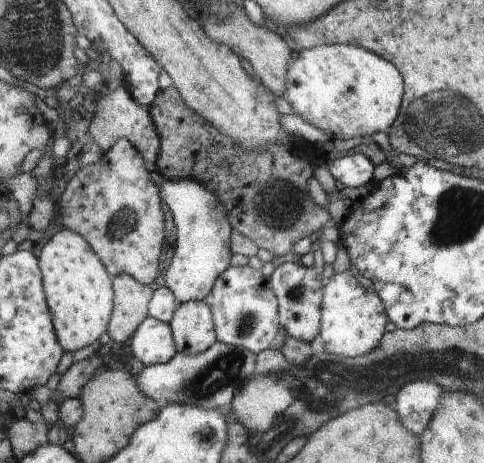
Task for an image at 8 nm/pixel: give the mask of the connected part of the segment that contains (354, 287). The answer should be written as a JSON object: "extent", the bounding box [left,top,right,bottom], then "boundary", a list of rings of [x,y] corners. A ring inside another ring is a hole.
{"extent":[320,270,389,356],"boundary":[[[350,270],[334,273],[325,286],[325,297],[322,298],[322,328],[320,338],[324,342],[324,350],[336,356],[362,356],[371,350],[377,349],[381,344],[382,337],[385,336],[385,326],[389,316],[386,314],[385,304],[374,290],[370,279],[362,274],[353,275]]]}

